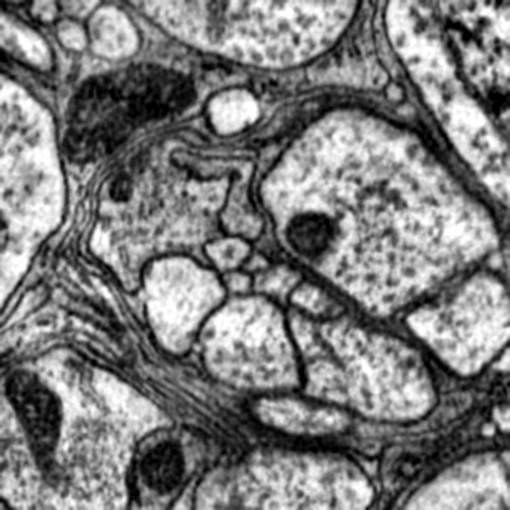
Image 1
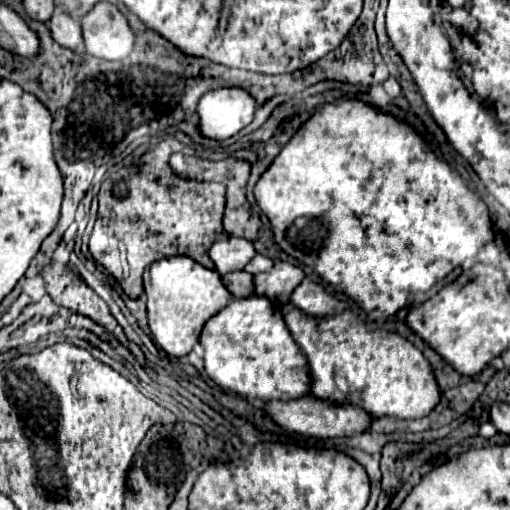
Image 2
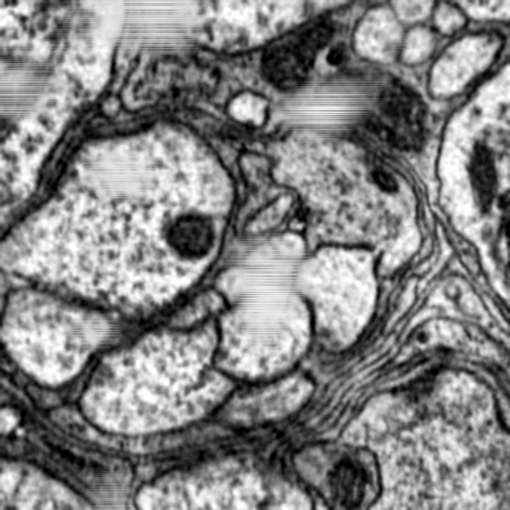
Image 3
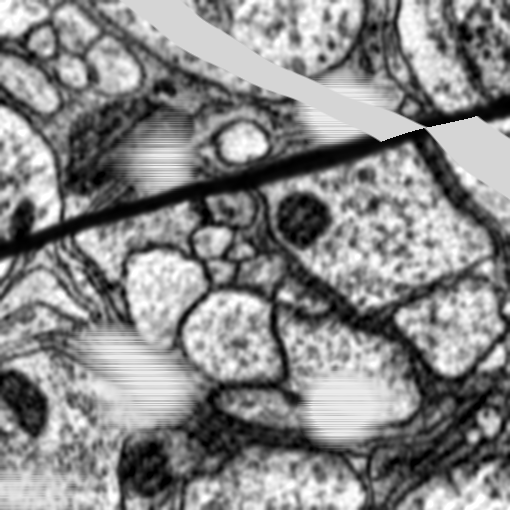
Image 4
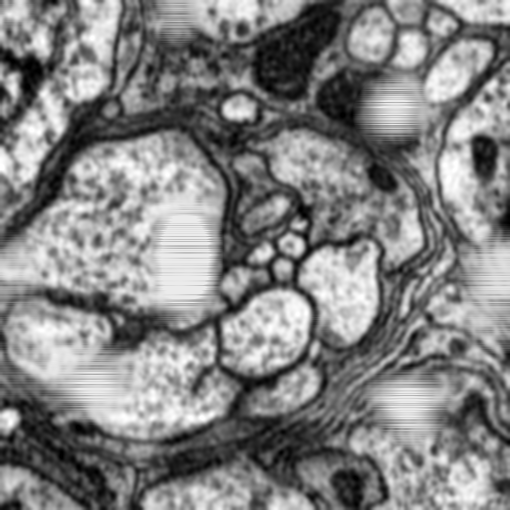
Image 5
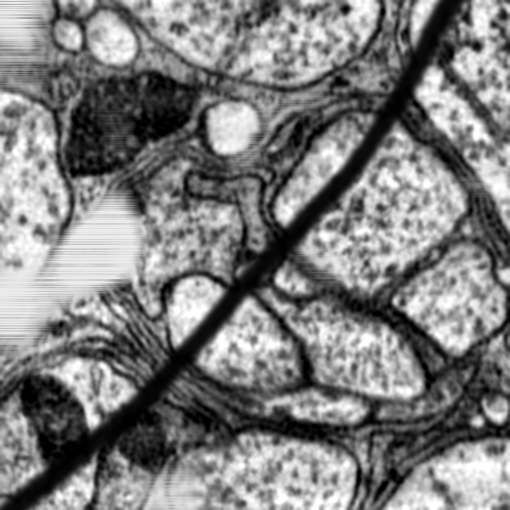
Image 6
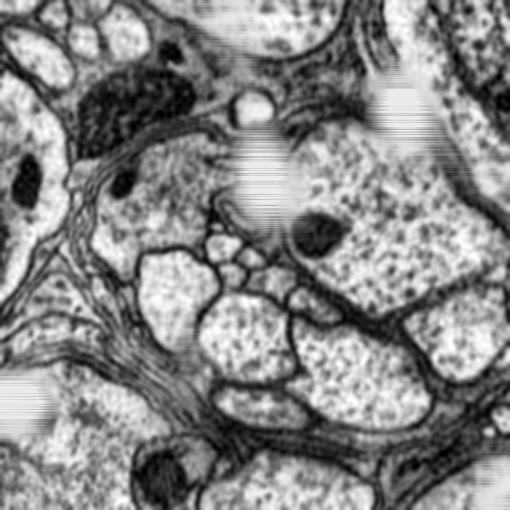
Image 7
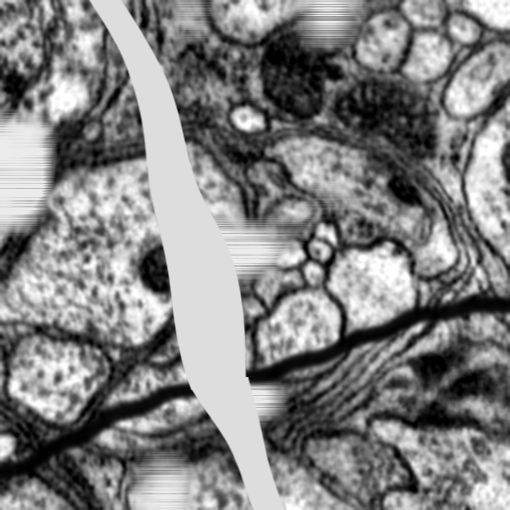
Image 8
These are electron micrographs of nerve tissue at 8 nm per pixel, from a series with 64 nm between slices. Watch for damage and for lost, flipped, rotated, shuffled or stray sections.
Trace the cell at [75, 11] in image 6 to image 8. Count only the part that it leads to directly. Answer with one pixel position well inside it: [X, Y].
[423, 7]

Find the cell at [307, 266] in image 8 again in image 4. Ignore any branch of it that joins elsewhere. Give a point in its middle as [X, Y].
[221, 273]

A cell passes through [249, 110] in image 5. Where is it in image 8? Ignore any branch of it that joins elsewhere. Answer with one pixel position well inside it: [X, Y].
[245, 119]

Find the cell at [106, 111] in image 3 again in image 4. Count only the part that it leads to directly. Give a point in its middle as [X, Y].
[410, 110]

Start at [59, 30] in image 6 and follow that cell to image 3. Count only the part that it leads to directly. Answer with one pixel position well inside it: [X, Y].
[419, 44]

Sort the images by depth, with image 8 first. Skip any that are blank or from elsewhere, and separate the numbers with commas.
8, 5, 3, 7, 4, 1, 2, 6

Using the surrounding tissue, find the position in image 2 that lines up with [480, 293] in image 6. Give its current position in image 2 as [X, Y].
[499, 308]

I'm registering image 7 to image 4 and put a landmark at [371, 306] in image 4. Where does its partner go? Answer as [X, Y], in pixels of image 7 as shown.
[383, 311]

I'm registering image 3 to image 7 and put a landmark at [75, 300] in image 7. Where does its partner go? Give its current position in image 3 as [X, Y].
[434, 300]

